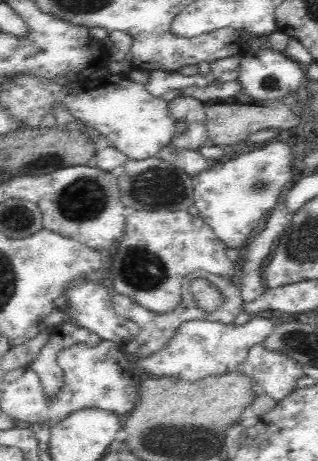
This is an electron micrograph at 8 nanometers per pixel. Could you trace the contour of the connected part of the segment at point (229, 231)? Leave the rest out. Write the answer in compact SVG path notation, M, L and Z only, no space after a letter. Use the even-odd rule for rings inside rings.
M282 141L260 145L233 160L212 161L206 171L193 179L200 218L227 247L241 249L291 186L287 187L294 163L290 147Z

